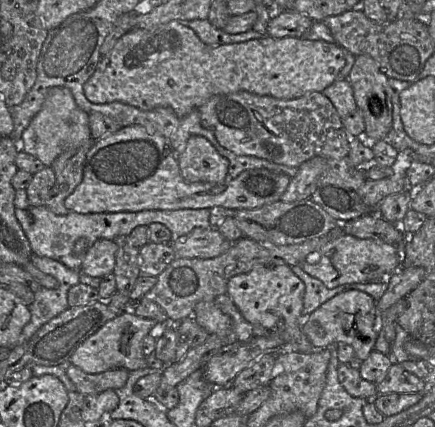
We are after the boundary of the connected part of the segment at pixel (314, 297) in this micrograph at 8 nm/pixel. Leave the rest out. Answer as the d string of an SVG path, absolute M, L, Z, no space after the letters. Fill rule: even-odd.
M300 265L290 266L293 272L303 281L305 284L305 294L303 298L302 320L308 318L308 316L320 307L323 303L333 298L335 295L342 293L347 287L335 287L327 288L319 279L312 277L306 273Z

